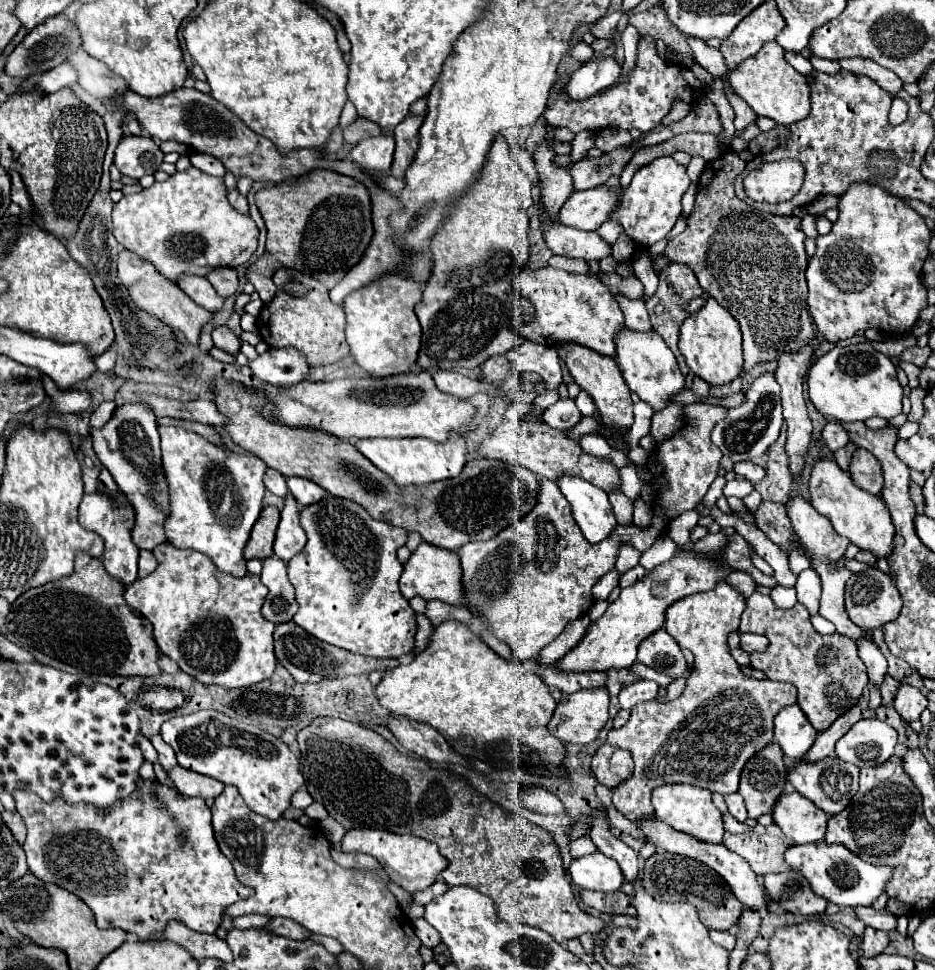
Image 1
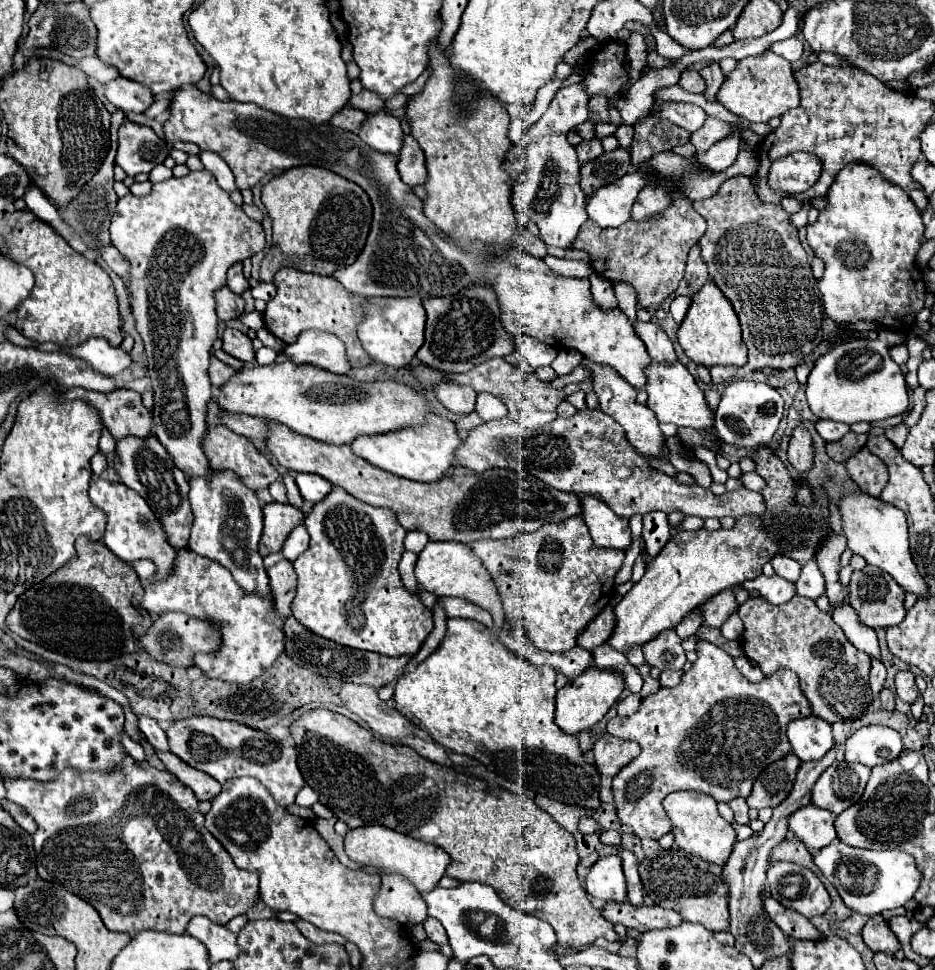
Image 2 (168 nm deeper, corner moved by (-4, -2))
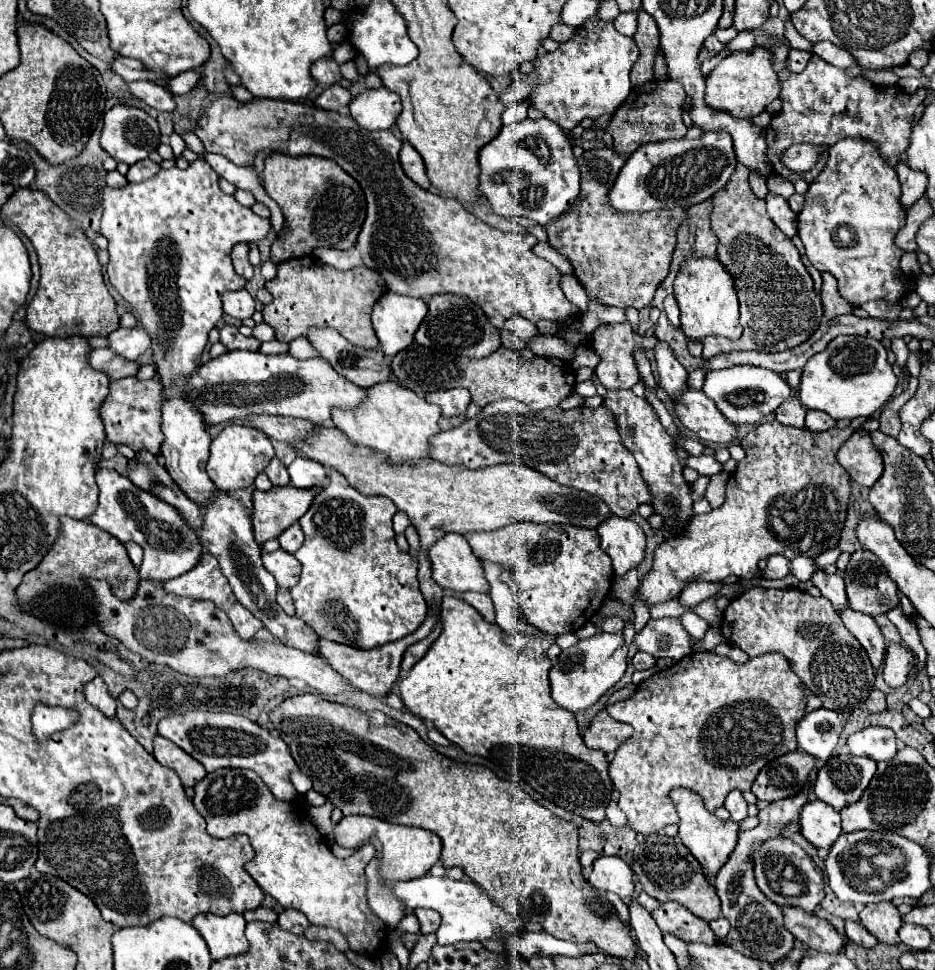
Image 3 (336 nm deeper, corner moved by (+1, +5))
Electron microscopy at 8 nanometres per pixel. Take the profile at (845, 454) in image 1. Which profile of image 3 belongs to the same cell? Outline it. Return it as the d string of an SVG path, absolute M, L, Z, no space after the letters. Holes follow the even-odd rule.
M789 397L787 401L783 401L777 407L775 419L785 425L795 425L795 427L807 429L805 427L805 413L807 413L807 409L801 405L801 401L797 397Z

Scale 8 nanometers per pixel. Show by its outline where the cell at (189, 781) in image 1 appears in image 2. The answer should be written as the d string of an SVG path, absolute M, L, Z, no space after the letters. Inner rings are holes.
M158 752L158 756L170 774L174 774L182 784L192 788L198 800L212 800L214 796L218 796L220 784L212 776L206 776L204 772L194 770L192 766L182 762L178 756L174 756L172 752Z

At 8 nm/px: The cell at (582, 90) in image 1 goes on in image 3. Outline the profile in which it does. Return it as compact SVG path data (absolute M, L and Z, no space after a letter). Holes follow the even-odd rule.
M523 119L509 127L501 127L499 135L479 151L479 189L487 197L491 211L499 217L529 217L539 225L547 225L561 213L565 213L579 195L579 165L573 157L571 143L565 131L553 125L549 119Z

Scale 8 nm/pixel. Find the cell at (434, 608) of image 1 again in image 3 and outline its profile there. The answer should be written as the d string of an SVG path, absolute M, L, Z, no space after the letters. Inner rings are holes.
M459 593L457 597L461 597L463 601L467 601L469 605L473 605L481 615L483 615L483 619L485 621L495 621L495 609L493 609L493 605L491 605L491 597L487 595L487 593Z

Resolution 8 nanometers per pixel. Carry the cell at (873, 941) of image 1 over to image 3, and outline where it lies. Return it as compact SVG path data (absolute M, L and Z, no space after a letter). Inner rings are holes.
M891 901L869 903L859 913L859 917L861 917L861 925L871 935L875 935L881 943L889 943L889 945L899 943L897 931L901 927L901 915Z

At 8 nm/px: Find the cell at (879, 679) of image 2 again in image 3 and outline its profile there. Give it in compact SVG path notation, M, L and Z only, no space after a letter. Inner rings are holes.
M845 607L841 613L841 621L845 627L859 639L863 649L867 651L873 667L877 669L884 662L885 657L885 639L881 633L881 627L877 621L865 613L857 613L851 607Z

